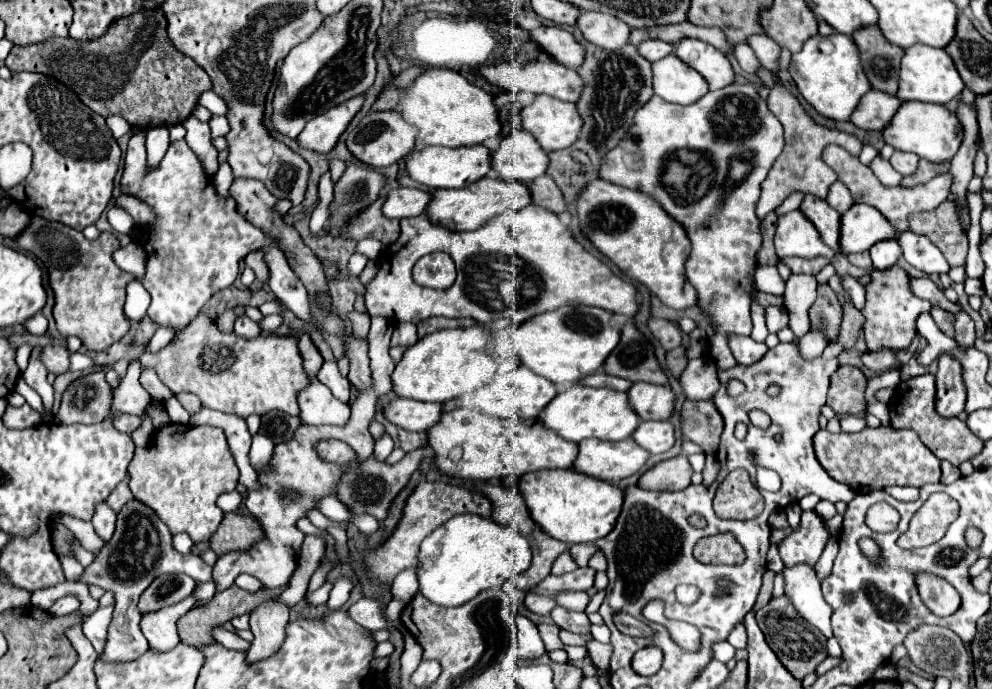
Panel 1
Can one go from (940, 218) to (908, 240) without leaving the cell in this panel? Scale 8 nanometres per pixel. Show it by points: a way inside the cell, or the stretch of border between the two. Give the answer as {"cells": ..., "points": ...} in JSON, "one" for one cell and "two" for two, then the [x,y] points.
{"cells":"two","points":[[908,229],[916,234],[927,236],[930,242],[942,251],[951,267]]}

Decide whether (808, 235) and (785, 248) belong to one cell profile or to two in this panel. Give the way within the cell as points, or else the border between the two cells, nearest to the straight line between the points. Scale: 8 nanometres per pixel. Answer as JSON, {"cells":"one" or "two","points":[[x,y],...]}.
{"cells":"one","points":[[797,237]]}

